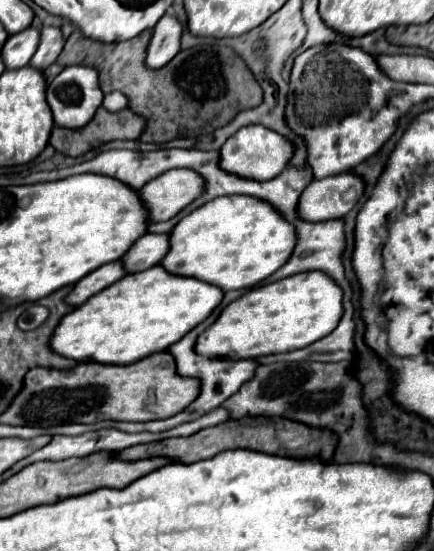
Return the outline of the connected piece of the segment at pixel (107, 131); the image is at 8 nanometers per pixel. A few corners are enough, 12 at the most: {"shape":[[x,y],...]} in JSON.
{"shape":[[100,107],[80,131],[54,127],[50,145],[78,157],[146,125],[130,109]]}

